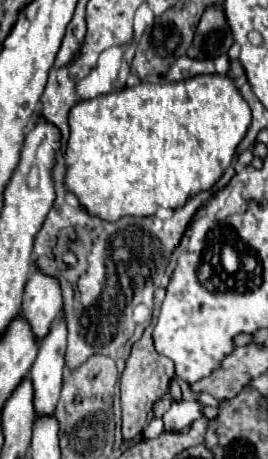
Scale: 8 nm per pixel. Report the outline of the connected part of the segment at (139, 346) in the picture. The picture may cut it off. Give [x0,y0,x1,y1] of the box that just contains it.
[121,324,175,442]

